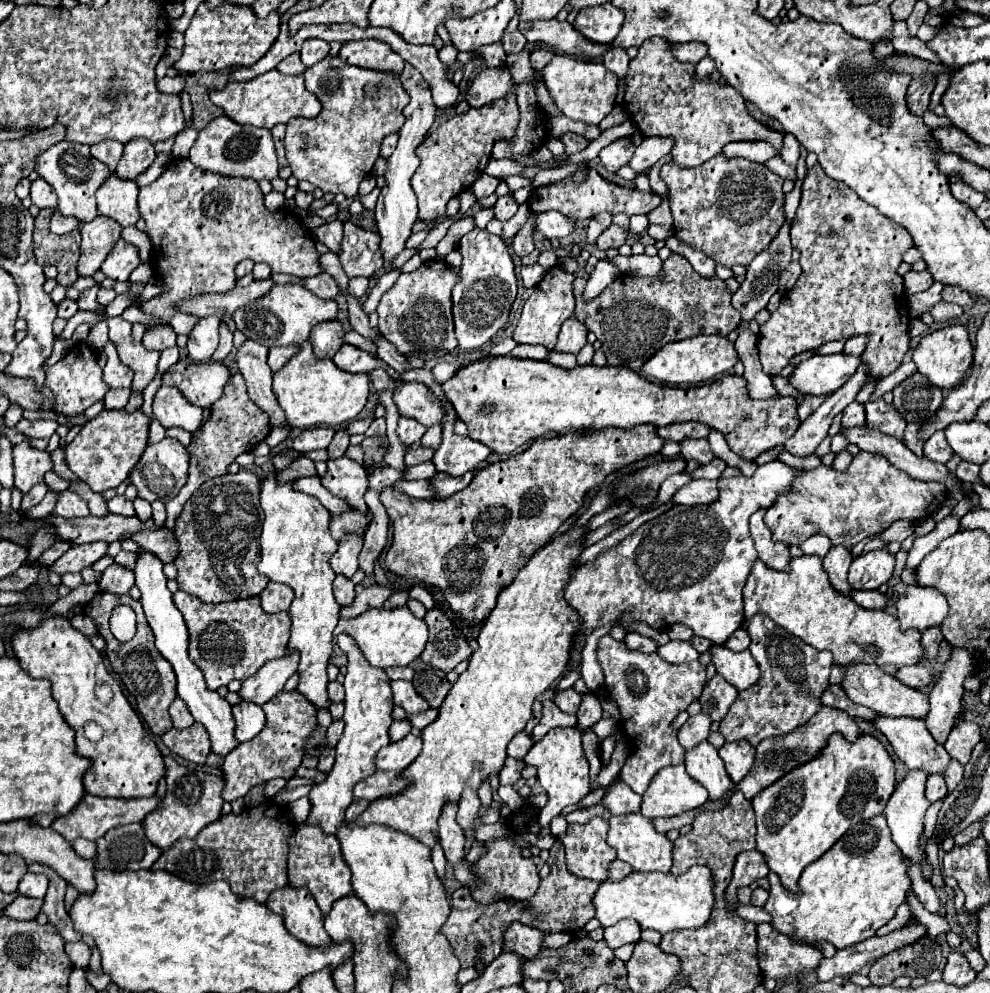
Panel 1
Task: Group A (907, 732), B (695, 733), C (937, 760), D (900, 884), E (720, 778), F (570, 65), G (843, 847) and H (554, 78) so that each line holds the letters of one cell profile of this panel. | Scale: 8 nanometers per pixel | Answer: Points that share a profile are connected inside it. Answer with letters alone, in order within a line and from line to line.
A C
B
D G
E
F H

